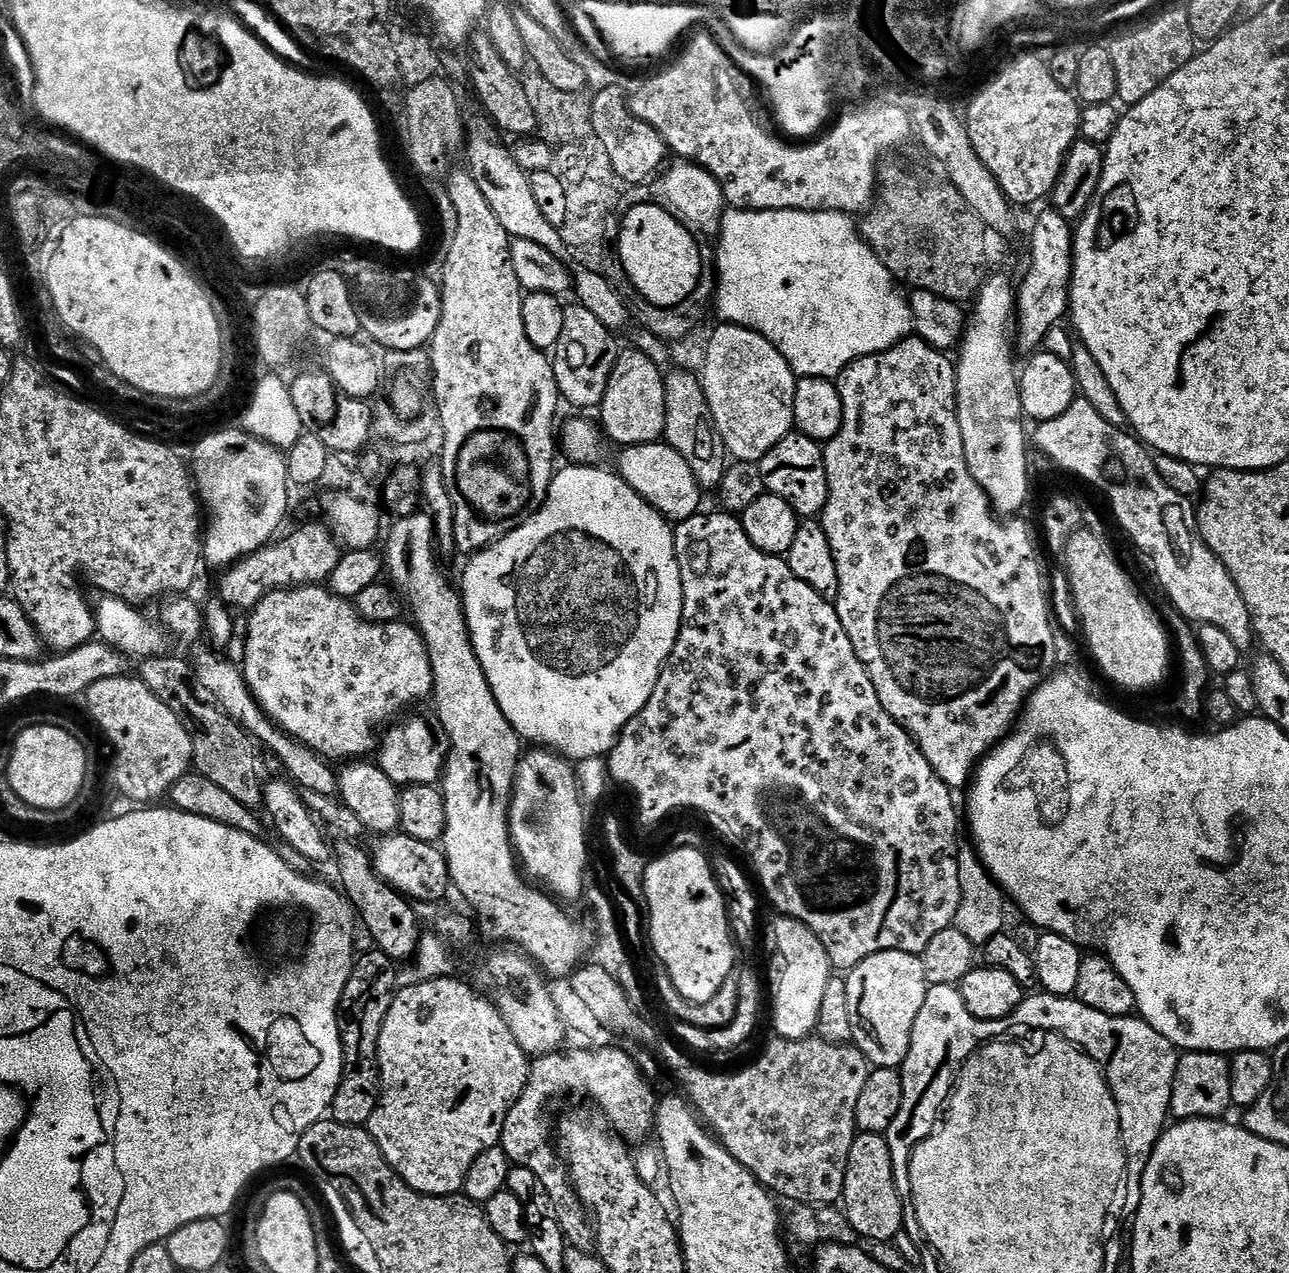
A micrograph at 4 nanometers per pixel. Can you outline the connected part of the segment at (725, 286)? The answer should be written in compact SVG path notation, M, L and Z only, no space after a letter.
M728 210L724 213L724 219L720 222L720 230L718 233L718 247L715 249L716 257L716 272L719 276L719 283L716 286L716 293L714 299L714 312L715 315L720 315L719 319L726 324L737 324L743 328L749 328L765 336L769 342L771 342L781 354L783 354L788 360L788 365L796 373L797 377L803 378L805 376L817 376L823 380L832 380L839 377L840 373L848 367L849 364L854 363L855 360L861 360L863 356L873 356L879 352L885 352L888 348L893 348L900 340L905 339L913 331L914 317L912 315L912 307L909 304L909 297L900 293L896 287L898 287L898 281L895 276L892 275L892 271L887 268L886 265L876 257L876 252L867 242L864 241L864 237L860 235L860 230L855 220L849 213L846 212L799 212L798 210L766 210L765 212L745 212L743 210Z

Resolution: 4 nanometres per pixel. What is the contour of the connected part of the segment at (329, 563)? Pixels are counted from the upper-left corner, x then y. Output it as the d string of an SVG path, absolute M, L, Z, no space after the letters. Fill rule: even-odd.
M301 523L297 532L284 542L269 542L257 552L242 557L223 573L220 580L220 596L229 609L251 610L262 602L262 598L281 588L320 586L331 577L334 566L338 566L342 555L341 545L327 523Z

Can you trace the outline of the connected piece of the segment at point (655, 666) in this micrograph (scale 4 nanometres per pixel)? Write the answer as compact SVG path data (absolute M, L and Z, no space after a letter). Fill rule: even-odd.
M572 464L564 466L564 468L555 473L548 487L548 498L543 504L539 505L523 522L517 524L514 531L506 534L498 542L494 542L490 547L482 549L471 557L472 560L464 568L464 577L461 578L460 584L458 580L458 588L462 593L464 601L464 617L468 623L468 633L472 639L472 645L476 651L478 662L482 666L482 670L488 679L490 690L494 694L494 698L498 702L498 706L502 710L504 717L510 722L510 726L520 736L521 741L528 742L533 740L533 745L543 746L545 749L551 750L559 754L561 757L567 758L572 762L579 762L584 759L598 757L607 757L612 748L616 744L616 737L636 715L646 706L646 702L650 702L650 694L654 694L654 686L660 677L660 671L664 669L664 664L668 660L668 655L674 650L676 639L680 633L680 619L682 618L682 606L684 599L682 598L682 578L680 577L680 564L676 561L676 538L674 528L669 521L665 520L659 512L654 511L651 506L636 493L631 486L625 482L624 477L615 471L607 472L604 466L585 466L582 464Z

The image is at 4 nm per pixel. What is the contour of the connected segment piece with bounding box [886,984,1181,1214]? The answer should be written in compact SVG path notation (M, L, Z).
M933 984L929 987L926 1002L922 1002L922 1010L918 1010L918 1018L914 1018L910 1050L898 1069L902 1078L902 1106L898 1106L898 1118L890 1122L886 1133L898 1194L901 1198L911 1197L912 1155L917 1146L936 1131L942 1109L955 1085L956 1073L976 1053L977 1048L1007 1037L1011 1028L1028 1028L1029 1033L1058 1034L1081 1048L1103 1068L1104 1079L1116 1097L1120 1140L1127 1145L1126 1209L1135 1214L1142 1202L1142 1174L1146 1174L1146 1162L1150 1162L1150 1154L1154 1154L1160 1133L1170 1120L1170 1094L1181 1053L1177 1045L1162 1038L1158 1030L1135 1015L1102 1014L1072 996L1055 996L1043 990L1036 990L1033 996L1032 993L1025 995L1024 1001L1008 1015L1007 1020L979 1020L966 1010L966 1002L962 1002L957 985Z

